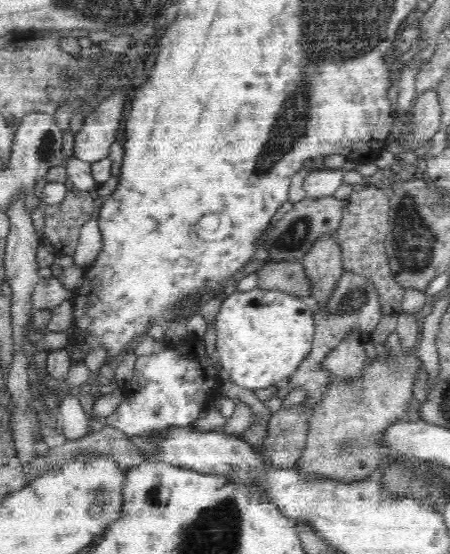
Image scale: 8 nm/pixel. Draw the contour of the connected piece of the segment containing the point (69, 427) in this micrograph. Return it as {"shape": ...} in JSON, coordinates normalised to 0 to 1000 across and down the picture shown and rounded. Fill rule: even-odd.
{"shape":[[[169,709],[147,711],[138,718],[129,751],[147,794],[169,796],[187,789],[198,771],[198,758]]]}

